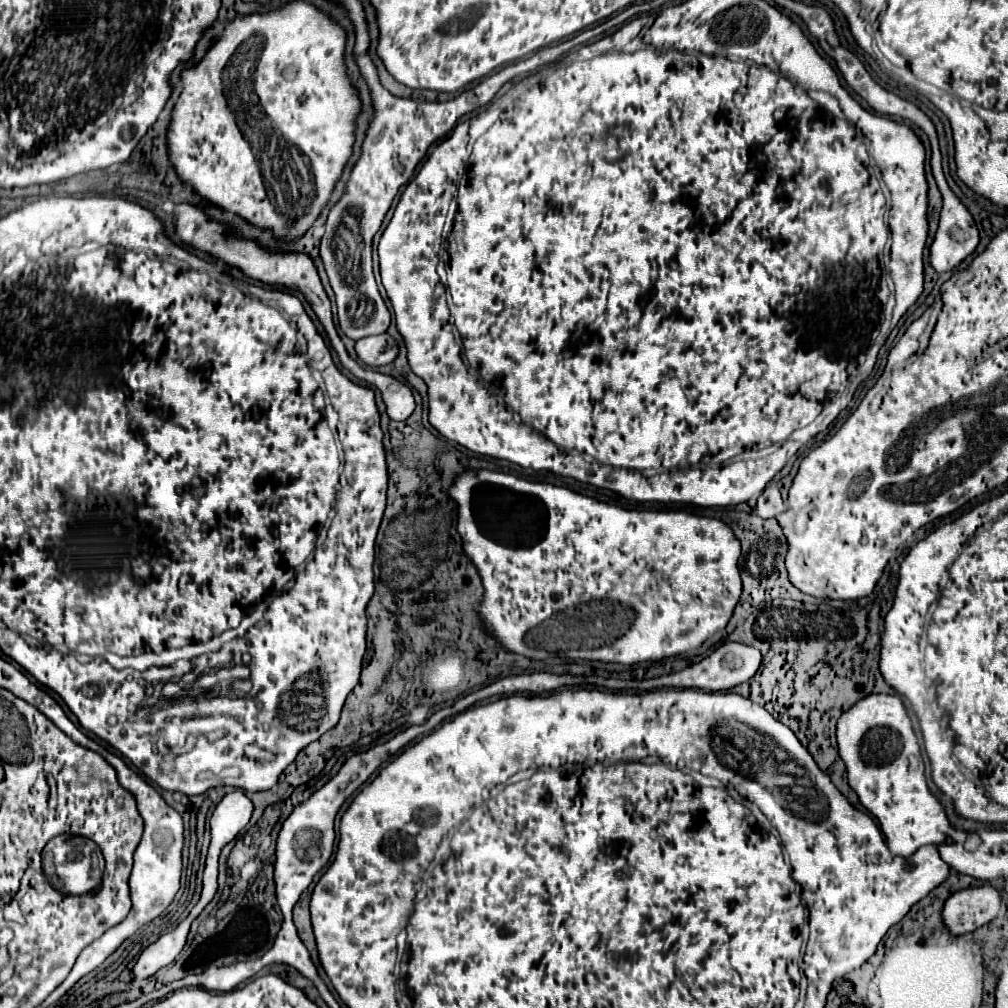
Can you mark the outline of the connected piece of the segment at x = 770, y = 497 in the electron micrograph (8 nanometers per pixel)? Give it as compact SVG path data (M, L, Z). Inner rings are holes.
M769 484L763 490L763 494L759 496L759 500L757 500L755 514L761 516L761 518L777 518L785 510L787 510L787 506L785 506L785 502L781 498L781 492L779 492L777 484Z

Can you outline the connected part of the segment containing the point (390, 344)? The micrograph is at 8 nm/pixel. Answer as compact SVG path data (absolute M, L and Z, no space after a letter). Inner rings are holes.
M387 332L381 336L369 336L359 340L355 344L355 350L361 362L365 362L371 368L391 364L399 356L399 346Z

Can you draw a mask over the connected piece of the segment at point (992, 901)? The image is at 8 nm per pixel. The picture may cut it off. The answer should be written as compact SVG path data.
M979 886L955 892L943 906L943 920L953 934L969 934L991 922L1005 906L1003 894L995 886Z

